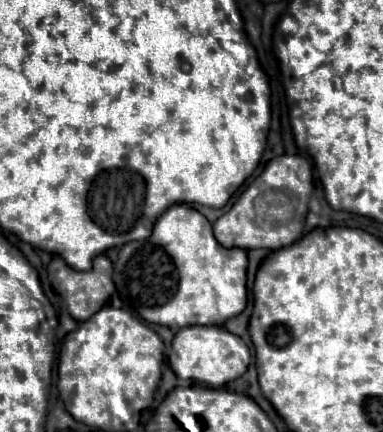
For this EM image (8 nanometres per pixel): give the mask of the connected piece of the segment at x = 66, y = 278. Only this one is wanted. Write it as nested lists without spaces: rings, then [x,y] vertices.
[[[55,256],[49,266],[47,266],[47,272],[49,272],[49,282],[53,284],[53,288],[57,290],[57,294],[63,298],[69,314],[83,322],[87,318],[91,318],[99,308],[103,308],[115,292],[115,284],[113,282],[113,264],[107,256],[97,256],[93,260],[93,268],[87,270],[87,272],[77,272],[73,268],[69,268],[59,256]]]

